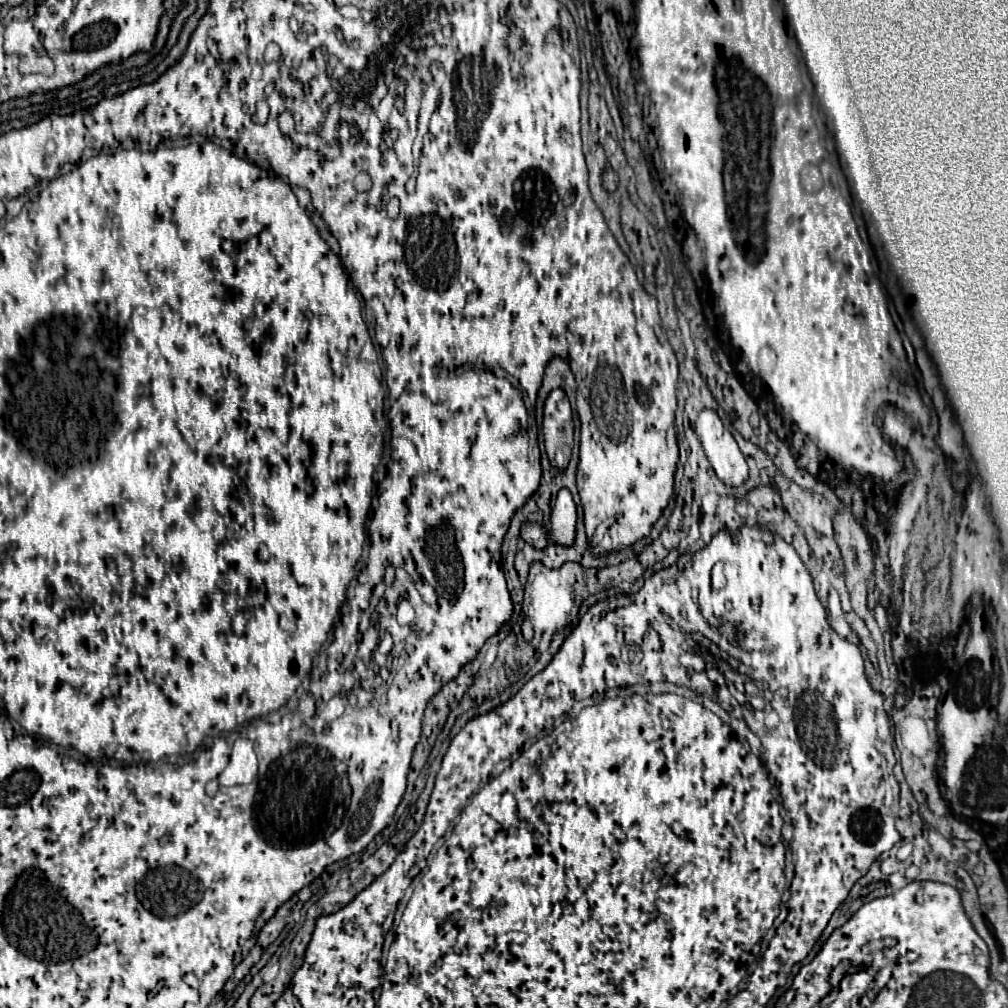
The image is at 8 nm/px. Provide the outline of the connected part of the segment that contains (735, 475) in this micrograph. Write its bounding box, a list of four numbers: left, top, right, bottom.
[695,409,748,487]

